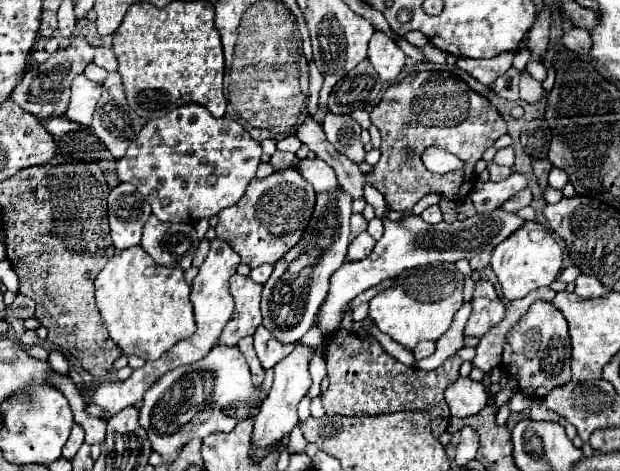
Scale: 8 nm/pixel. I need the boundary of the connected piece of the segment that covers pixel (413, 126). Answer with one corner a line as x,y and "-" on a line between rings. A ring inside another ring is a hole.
451,72
409,74
407,78
403,78
401,82
385,90
383,100
371,112
371,122
379,128
383,142
381,142
381,160
367,174
367,182
383,194
387,202
387,210
411,210
427,194
439,194
443,200
451,200
451,202
465,198
477,182
477,176
475,176
477,160
483,156
483,152
489,146
495,144
497,138
507,134
507,122
501,118
495,106
489,100
485,100
481,94
473,92
465,82
455,78
-
429,146
437,146
455,154
459,160
465,162
465,168
453,170
447,174
429,172
421,162
421,154

